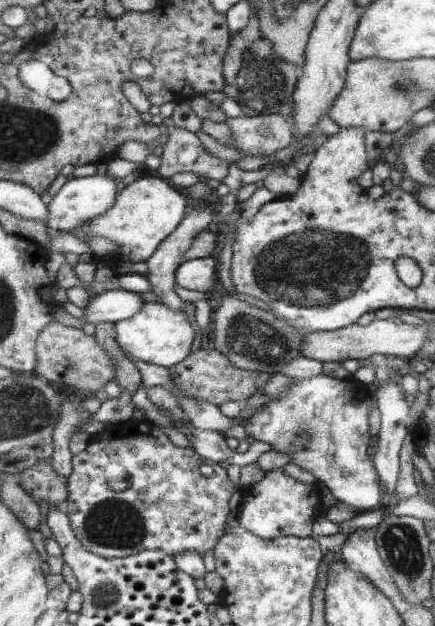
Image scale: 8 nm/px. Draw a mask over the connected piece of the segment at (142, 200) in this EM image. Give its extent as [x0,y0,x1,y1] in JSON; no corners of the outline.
[70,174,190,261]

